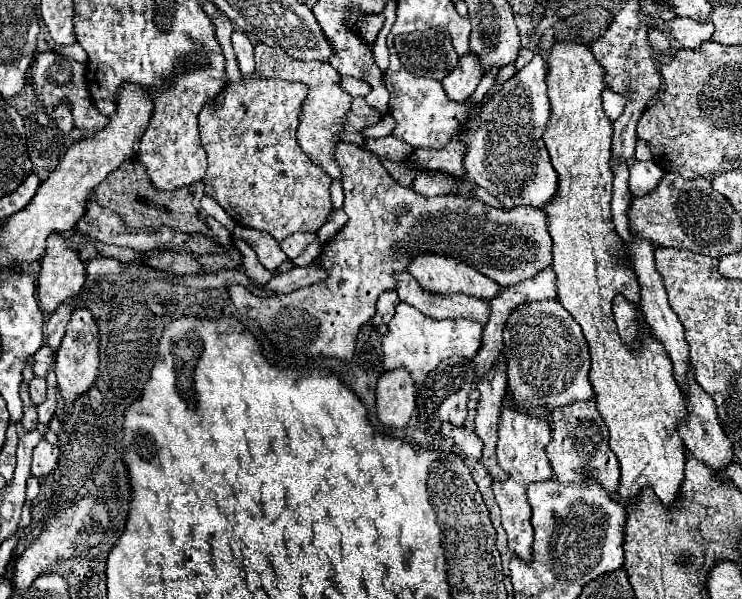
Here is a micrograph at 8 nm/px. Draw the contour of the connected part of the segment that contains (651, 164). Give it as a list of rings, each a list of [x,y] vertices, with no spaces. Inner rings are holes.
[[[635,161],[629,172],[629,190],[635,198],[652,193],[664,177],[664,171],[654,161]]]

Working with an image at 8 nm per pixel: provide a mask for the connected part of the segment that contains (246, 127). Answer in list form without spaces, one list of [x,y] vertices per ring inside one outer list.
[[[246,77],[242,83],[226,83],[224,91],[210,101],[198,115],[202,147],[208,155],[208,171],[204,175],[204,193],[220,203],[220,207],[240,225],[268,231],[282,241],[296,231],[318,231],[332,211],[330,183],[332,179],[316,167],[296,143],[296,127],[300,105],[308,87],[282,79]]]

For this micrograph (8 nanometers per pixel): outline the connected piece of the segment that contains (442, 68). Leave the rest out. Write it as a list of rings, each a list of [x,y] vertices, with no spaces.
[[[432,27],[422,33],[400,35],[394,39],[400,63],[420,77],[442,81],[458,63],[450,35],[442,27]]]

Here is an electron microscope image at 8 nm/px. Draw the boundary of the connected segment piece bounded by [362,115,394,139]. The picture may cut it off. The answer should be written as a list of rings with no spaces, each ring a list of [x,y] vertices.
[[[384,115],[376,125],[370,125],[370,127],[368,127],[366,131],[362,131],[362,133],[364,133],[366,139],[378,139],[378,137],[390,135],[392,129],[394,129],[394,119],[392,119],[390,115]]]

